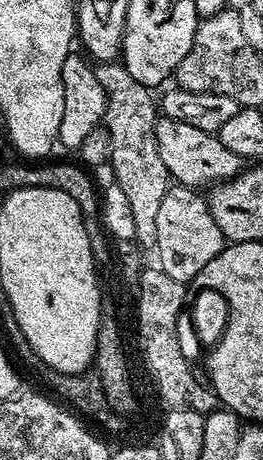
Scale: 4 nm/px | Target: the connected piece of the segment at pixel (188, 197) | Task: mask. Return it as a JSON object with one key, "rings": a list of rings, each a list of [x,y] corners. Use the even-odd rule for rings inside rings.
{"rings":[[[176,183],[168,187],[165,199],[161,201],[157,213],[157,242],[154,251],[159,252],[158,267],[170,278],[187,284],[194,276],[201,274],[217,254],[221,254],[225,241],[221,226],[213,222],[213,214],[207,205],[207,196],[202,191]]]}

